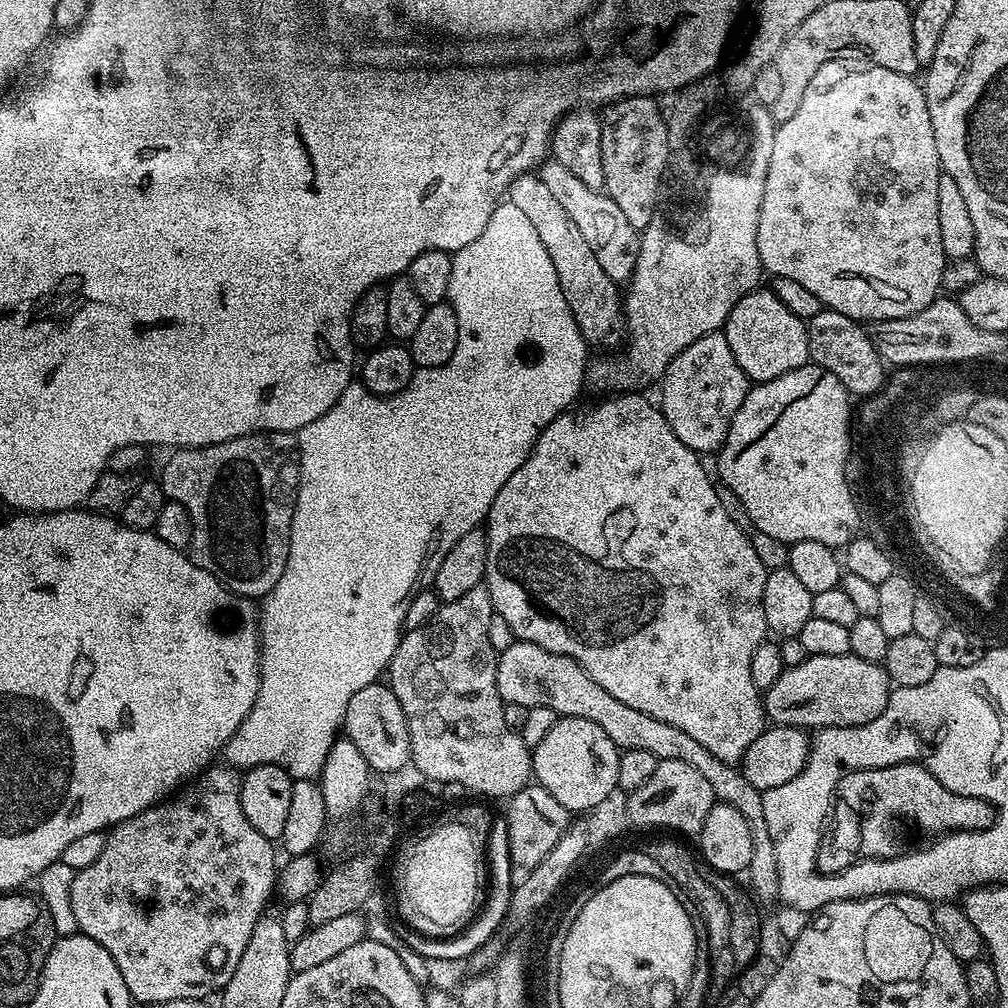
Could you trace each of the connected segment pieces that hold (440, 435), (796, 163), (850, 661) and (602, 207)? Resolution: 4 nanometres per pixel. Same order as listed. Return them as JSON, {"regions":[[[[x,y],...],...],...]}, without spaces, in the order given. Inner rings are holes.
{"regions":[[[[502,202],[490,218],[490,222],[486,226],[486,230],[483,234],[480,235],[470,246],[463,248],[462,251],[455,253],[455,255],[452,256],[450,290],[448,291],[447,303],[452,305],[454,314],[460,319],[460,321],[462,321],[458,326],[458,350],[454,350],[454,358],[451,362],[442,365],[441,368],[419,369],[419,371],[413,375],[412,383],[397,396],[375,396],[363,386],[350,386],[343,394],[341,394],[338,402],[330,411],[324,414],[322,418],[310,422],[310,426],[301,428],[298,433],[300,485],[298,486],[298,494],[296,495],[294,518],[292,519],[292,525],[290,526],[290,554],[288,555],[286,570],[282,574],[282,578],[278,578],[278,582],[271,590],[269,590],[268,595],[263,597],[262,603],[258,608],[258,619],[260,621],[260,686],[258,688],[258,698],[254,700],[254,706],[250,710],[250,714],[248,714],[242,722],[242,726],[224,744],[222,749],[222,760],[225,765],[231,766],[237,770],[247,770],[254,766],[258,766],[259,764],[277,764],[278,766],[282,766],[282,770],[293,773],[295,779],[298,780],[316,780],[317,777],[319,777],[320,772],[323,770],[323,764],[327,760],[327,755],[330,754],[331,747],[334,746],[336,740],[341,735],[344,726],[346,706],[350,702],[350,698],[354,694],[358,694],[358,690],[362,690],[362,686],[370,686],[371,684],[377,683],[377,681],[387,673],[388,663],[394,658],[394,654],[400,645],[400,637],[405,631],[404,619],[406,618],[407,611],[410,610],[411,603],[418,598],[420,592],[433,587],[436,575],[438,574],[438,566],[442,566],[442,558],[446,558],[446,554],[450,554],[450,550],[454,550],[458,538],[462,538],[462,534],[466,534],[470,530],[481,527],[481,525],[487,521],[490,506],[494,502],[494,498],[498,498],[498,490],[502,490],[502,486],[506,486],[507,480],[510,479],[510,474],[514,474],[514,470],[518,470],[518,466],[522,466],[526,462],[526,458],[532,453],[534,446],[538,442],[538,438],[542,432],[550,426],[550,422],[554,422],[554,418],[565,415],[565,413],[571,409],[568,407],[575,402],[576,395],[579,394],[580,387],[583,386],[584,380],[586,384],[586,373],[590,368],[590,359],[588,360],[588,352],[590,352],[589,345],[585,343],[584,336],[579,330],[578,322],[575,321],[570,306],[567,305],[566,300],[563,298],[562,288],[559,285],[558,273],[554,270],[554,265],[550,260],[550,256],[546,252],[545,246],[542,244],[541,239],[538,238],[538,233],[534,230],[533,223],[525,217],[524,211],[518,210],[517,206],[514,206],[509,202]],[[527,348],[532,348],[532,364],[526,357],[524,357],[524,351],[526,351]]],[[[864,66],[861,72],[848,72],[829,88],[813,86],[802,98],[802,106],[794,118],[786,118],[776,129],[766,174],[766,190],[758,214],[758,254],[760,267],[769,277],[791,278],[820,300],[825,309],[846,314],[852,320],[875,322],[906,318],[930,306],[941,295],[942,270],[946,257],[942,250],[942,234],[938,230],[938,182],[942,175],[938,158],[938,142],[934,142],[934,126],[930,126],[930,106],[926,106],[923,87],[913,77],[894,70]]],[[[851,654],[846,656],[808,656],[798,666],[785,668],[784,673],[763,693],[765,717],[773,725],[791,726],[805,730],[821,728],[849,728],[874,722],[882,710],[888,708],[888,699],[894,685],[888,678],[883,664],[866,662]]],[[[549,158],[540,165],[538,175],[551,189],[556,201],[563,205],[571,220],[575,221],[579,232],[594,250],[599,265],[606,270],[607,277],[612,278],[616,285],[627,285],[638,266],[641,233],[630,226],[629,220],[622,215],[622,209],[601,189],[586,186],[586,182],[580,181],[575,174],[570,174],[570,170],[566,170],[566,166],[562,166],[562,162],[554,158]]]]}

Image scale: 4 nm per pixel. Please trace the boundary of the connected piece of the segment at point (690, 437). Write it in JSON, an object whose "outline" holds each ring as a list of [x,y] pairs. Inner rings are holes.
{"outline":[[[723,331],[711,332],[698,338],[698,342],[690,342],[690,346],[686,346],[664,371],[663,384],[658,407],[666,422],[670,422],[670,430],[698,454],[719,453],[734,414],[738,414],[750,387],[748,376],[742,366],[738,366]]]}

